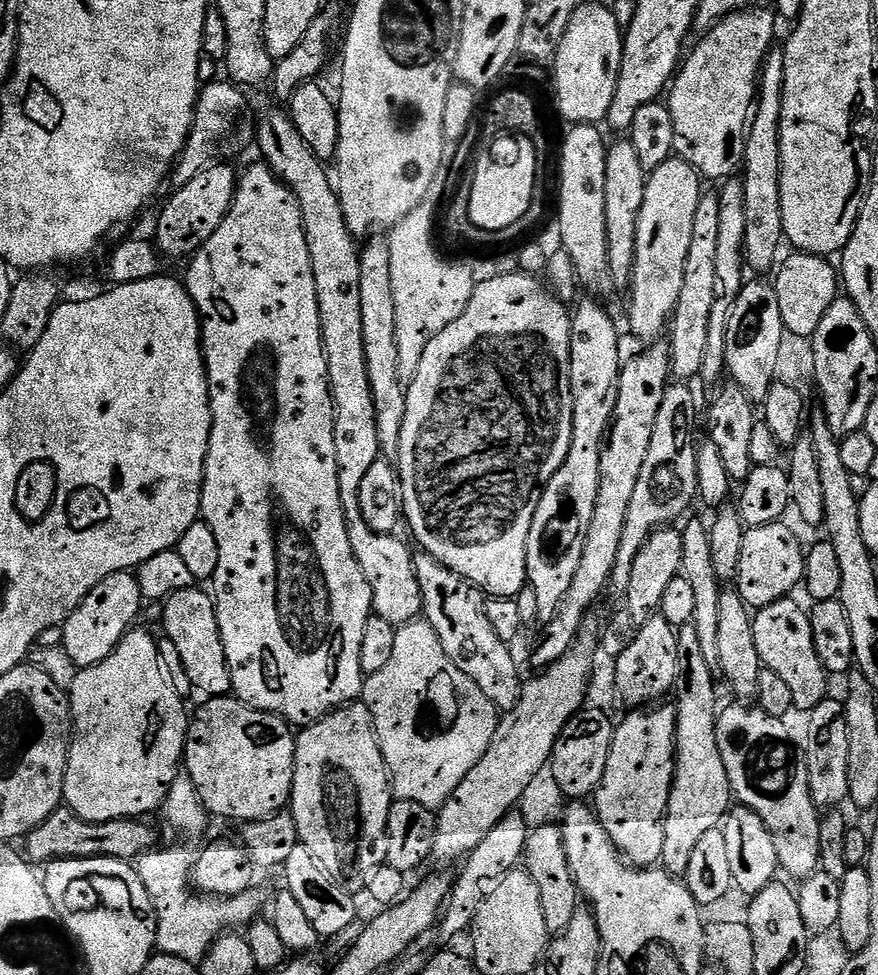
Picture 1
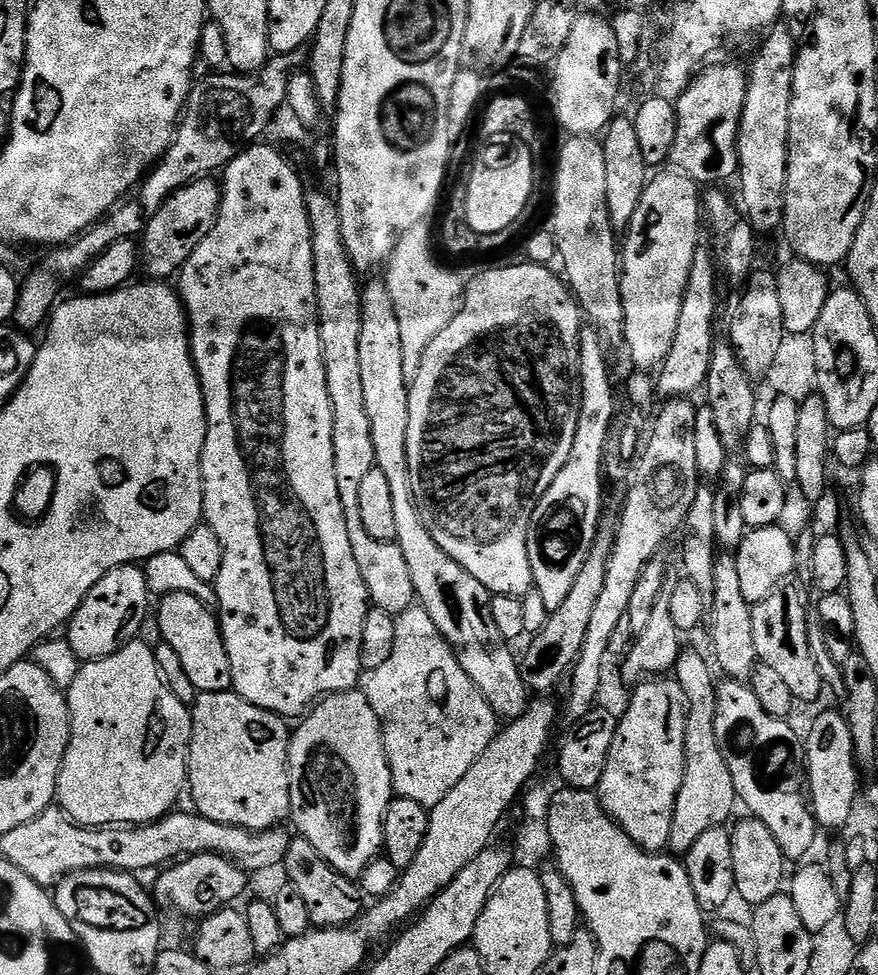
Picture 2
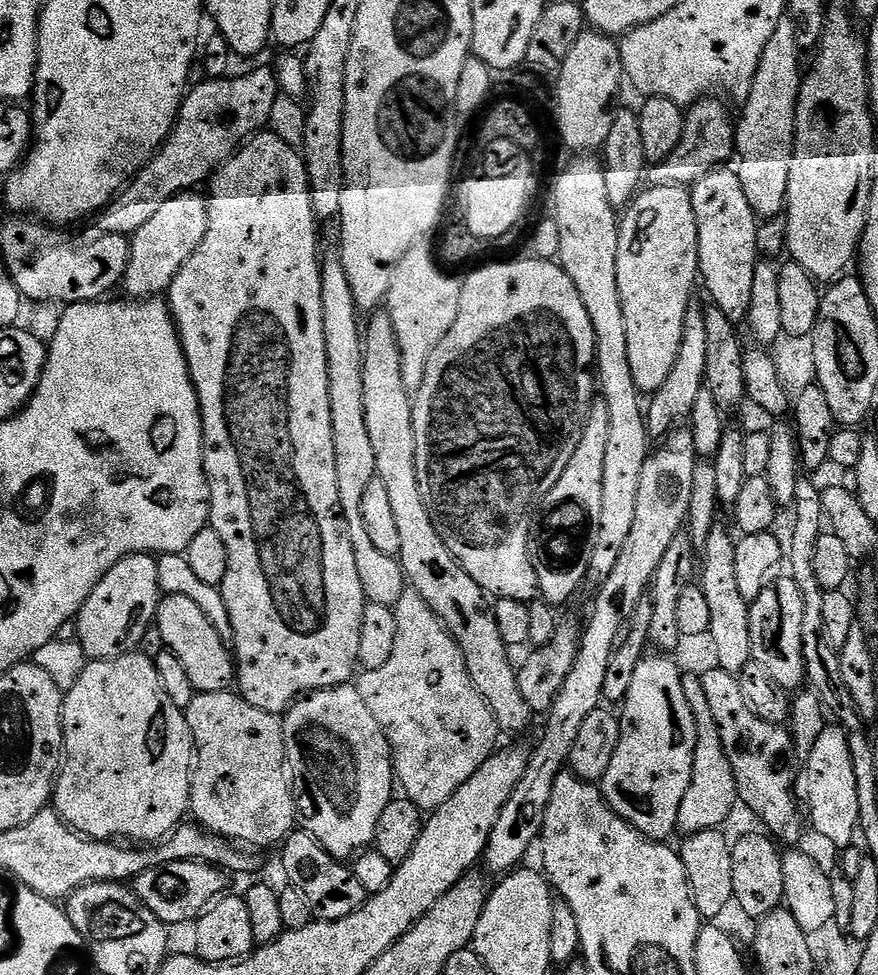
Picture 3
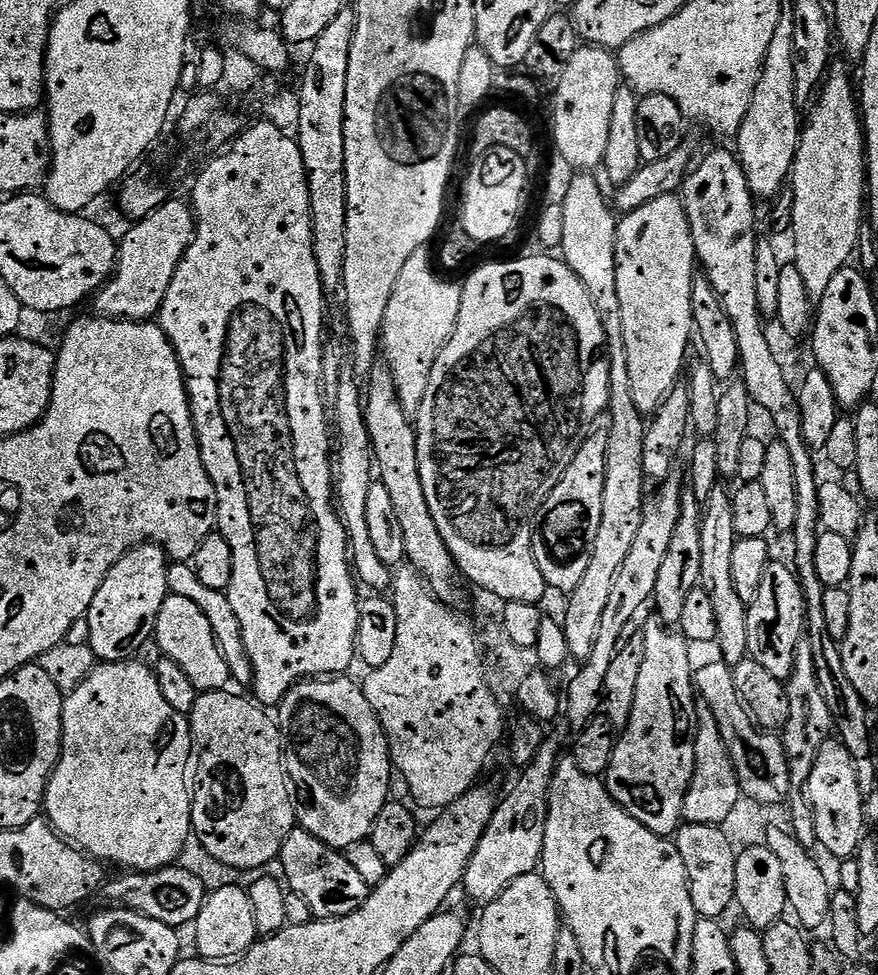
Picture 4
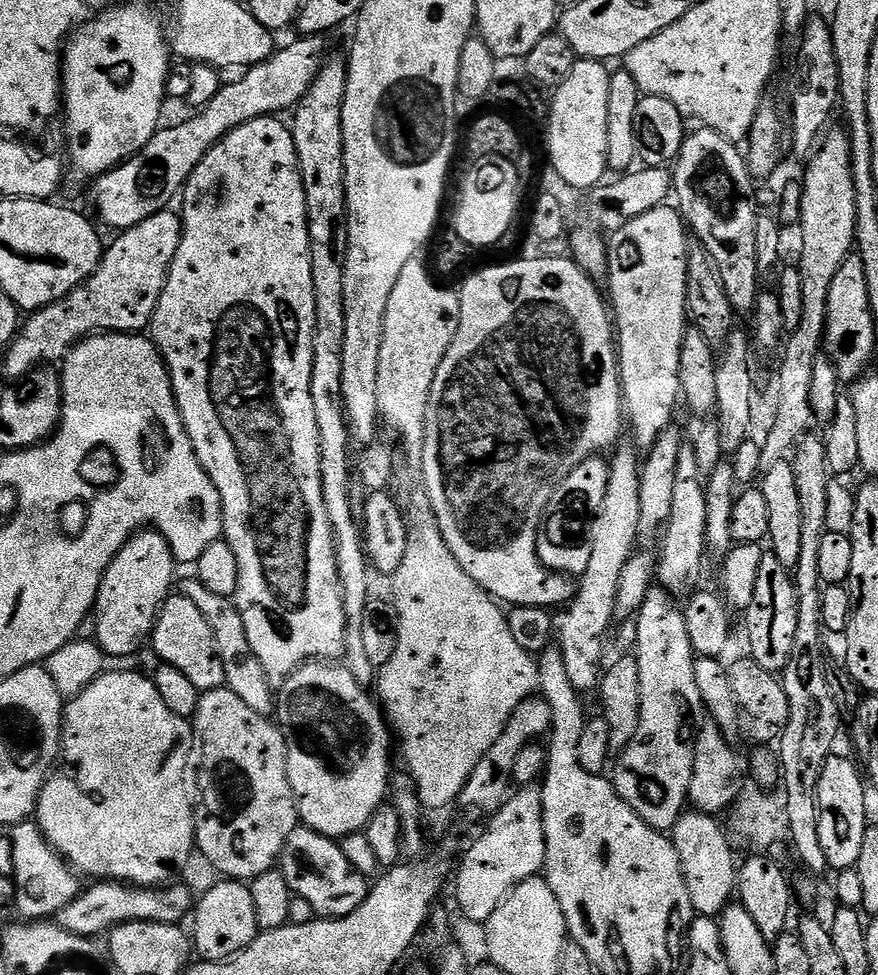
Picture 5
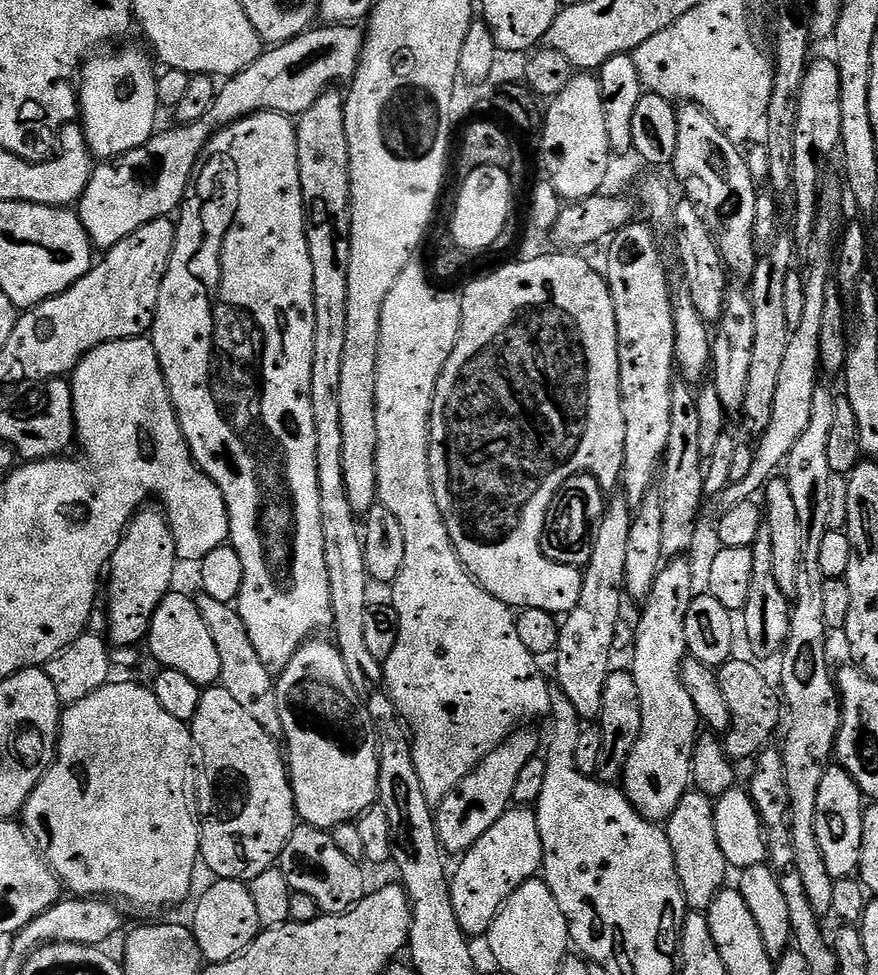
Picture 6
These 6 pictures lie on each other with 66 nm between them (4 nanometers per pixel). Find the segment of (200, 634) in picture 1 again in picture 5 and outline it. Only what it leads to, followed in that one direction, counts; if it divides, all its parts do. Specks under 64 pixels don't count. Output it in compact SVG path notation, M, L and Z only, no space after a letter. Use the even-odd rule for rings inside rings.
M183 594L169 595L164 601L160 615L156 617L156 629L150 637L150 648L161 656L159 659L163 663L174 666L174 670L182 670L201 694L225 687L226 670L222 670L210 622L202 618L202 610Z

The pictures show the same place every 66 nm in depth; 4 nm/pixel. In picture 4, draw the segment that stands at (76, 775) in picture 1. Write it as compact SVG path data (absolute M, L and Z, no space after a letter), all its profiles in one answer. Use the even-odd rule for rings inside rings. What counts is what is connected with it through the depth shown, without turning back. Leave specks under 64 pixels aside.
M139 659L119 660L113 664L97 663L96 668L73 692L67 693L62 710L62 742L60 743L60 760L52 777L48 779L48 793L44 796L46 819L65 840L76 845L77 848L88 853L93 860L107 862L109 865L121 864L121 869L133 872L156 872L159 868L175 865L192 830L192 792L190 791L190 764L188 759L194 756L194 741L189 717L183 712L174 710L170 702L162 694L158 686L158 678L151 667L139 664Z

